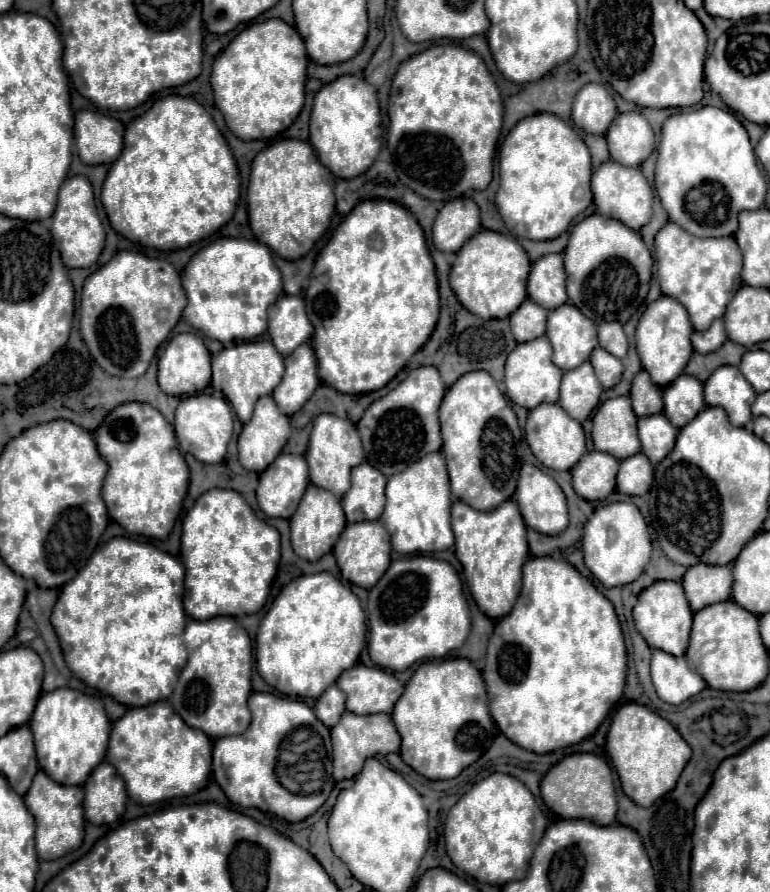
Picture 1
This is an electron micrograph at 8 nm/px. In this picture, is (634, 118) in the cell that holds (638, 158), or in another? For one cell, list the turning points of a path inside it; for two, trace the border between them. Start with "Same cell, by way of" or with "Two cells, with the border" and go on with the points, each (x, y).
Same cell, by way of (639, 135)

